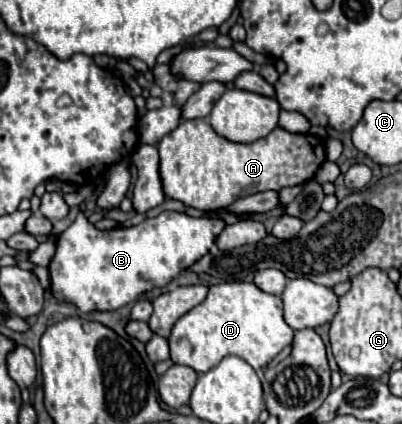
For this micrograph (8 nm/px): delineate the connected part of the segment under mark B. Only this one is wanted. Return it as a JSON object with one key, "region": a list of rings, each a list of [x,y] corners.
{"region":[[[162,212],[132,228],[96,230],[84,214],[64,230],[56,242],[56,254],[48,266],[54,296],[70,302],[82,312],[116,310],[134,302],[152,286],[166,286],[182,270],[198,262],[222,232],[224,222],[214,218],[192,218],[182,212]]]}

